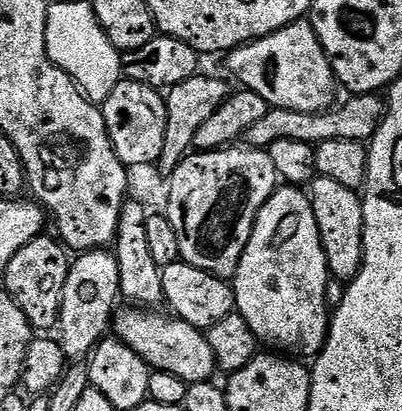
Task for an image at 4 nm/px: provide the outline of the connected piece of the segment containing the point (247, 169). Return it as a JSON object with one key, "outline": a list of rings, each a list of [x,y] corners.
{"outline":[[[237,147],[195,151],[184,157],[183,162],[169,174],[169,203],[165,212],[169,223],[173,223],[173,231],[177,231],[181,260],[224,279],[234,278],[241,263],[241,255],[253,235],[257,215],[277,188],[270,152],[250,147],[235,148]]]}

